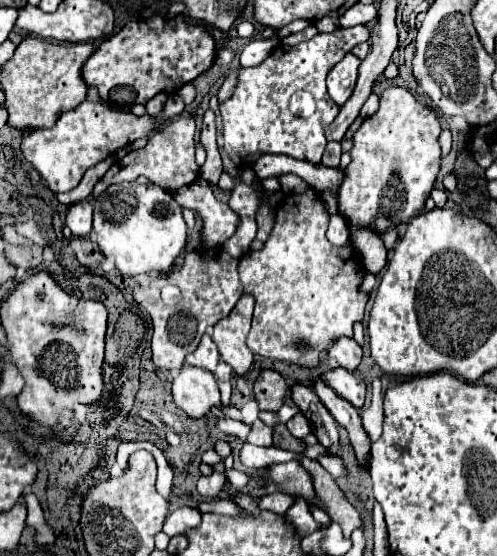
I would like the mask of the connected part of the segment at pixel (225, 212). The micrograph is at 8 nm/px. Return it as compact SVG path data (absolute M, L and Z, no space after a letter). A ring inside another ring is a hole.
M198 177L196 186L182 186L174 192L174 200L182 208L198 210L204 222L202 234L206 248L222 246L238 228L240 216L231 210L227 203L221 202L214 197L211 185Z

